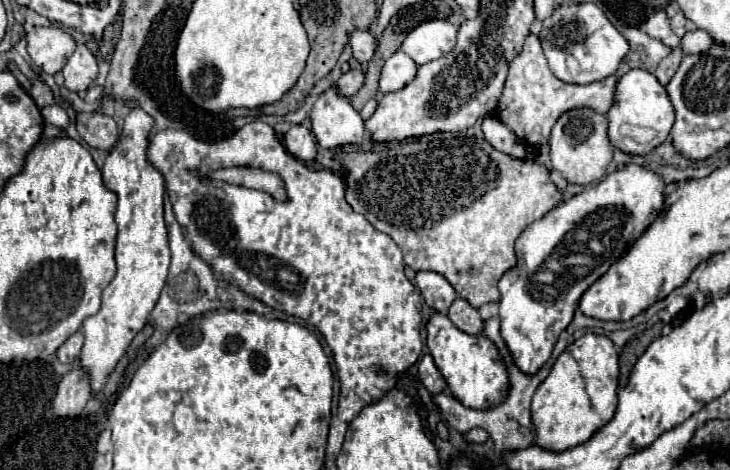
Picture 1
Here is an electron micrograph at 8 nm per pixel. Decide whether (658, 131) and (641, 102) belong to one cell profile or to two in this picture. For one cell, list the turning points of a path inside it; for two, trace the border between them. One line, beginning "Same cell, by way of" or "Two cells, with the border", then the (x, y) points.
Same cell, by way of (649, 118)

